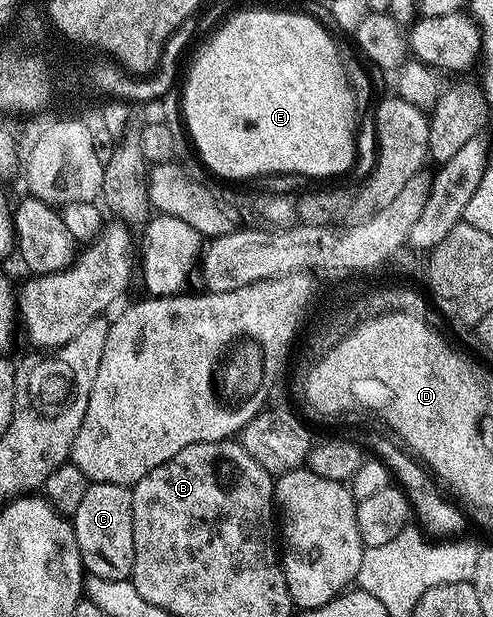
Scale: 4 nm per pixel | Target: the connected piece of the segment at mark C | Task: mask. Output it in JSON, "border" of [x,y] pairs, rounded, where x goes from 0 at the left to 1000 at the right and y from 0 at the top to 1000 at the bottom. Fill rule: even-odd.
{"border":[[[201,780],[176,791],[162,822],[146,835],[150,870],[158,875],[158,890],[166,895],[166,909],[174,914],[183,935],[201,935],[205,942],[254,942],[272,925],[272,836],[268,835],[270,797],[258,788],[229,786]]]}

